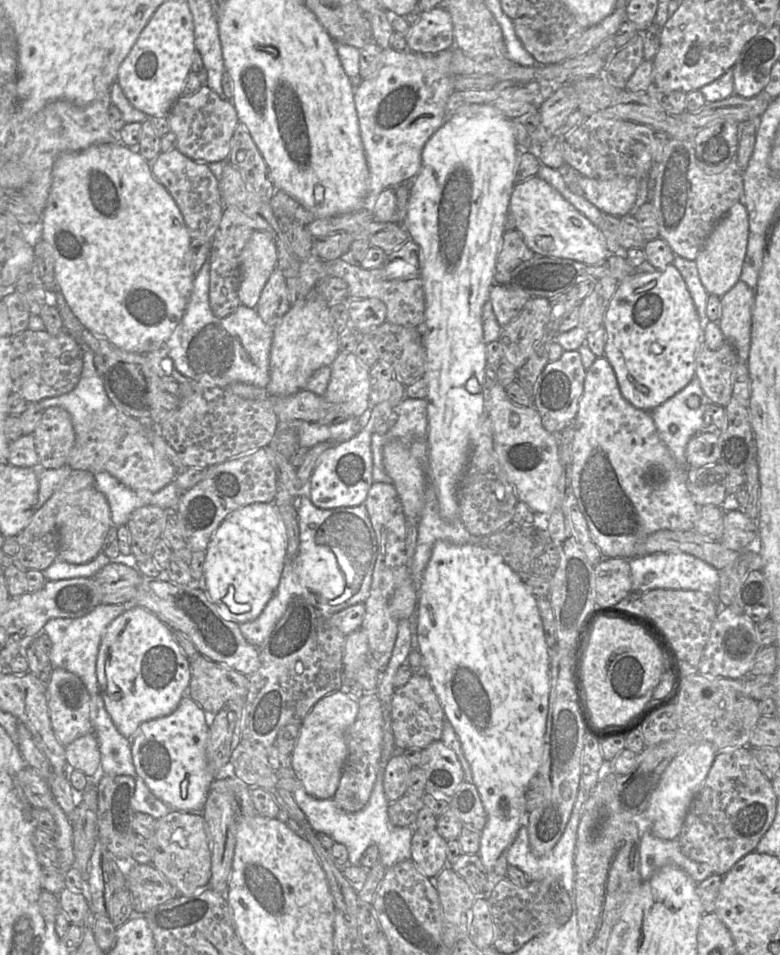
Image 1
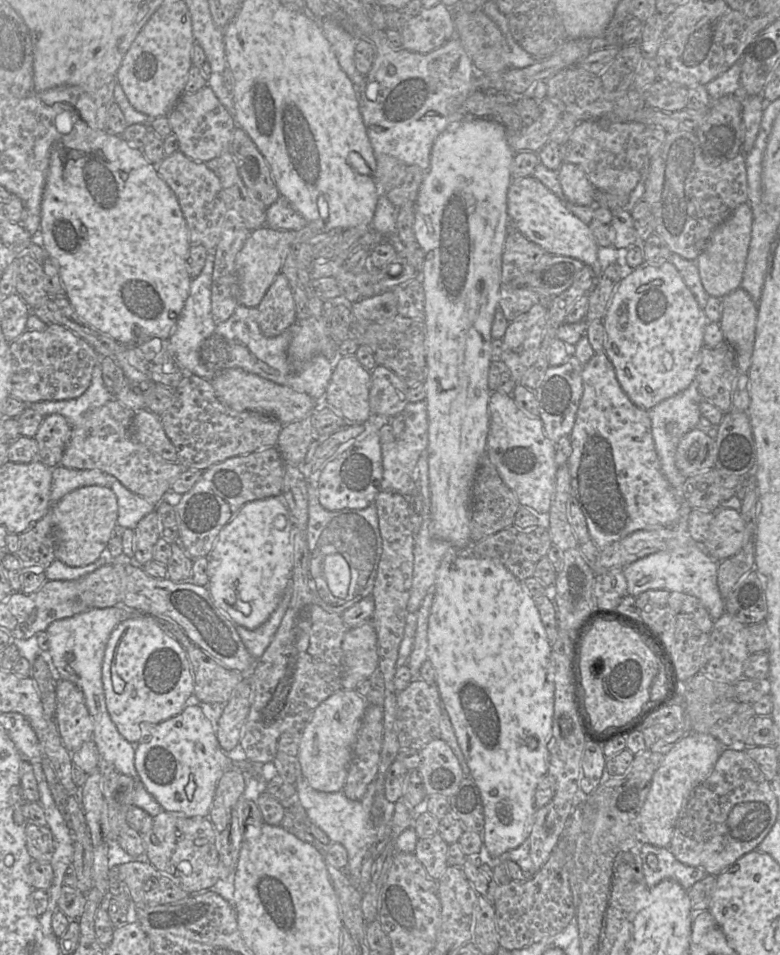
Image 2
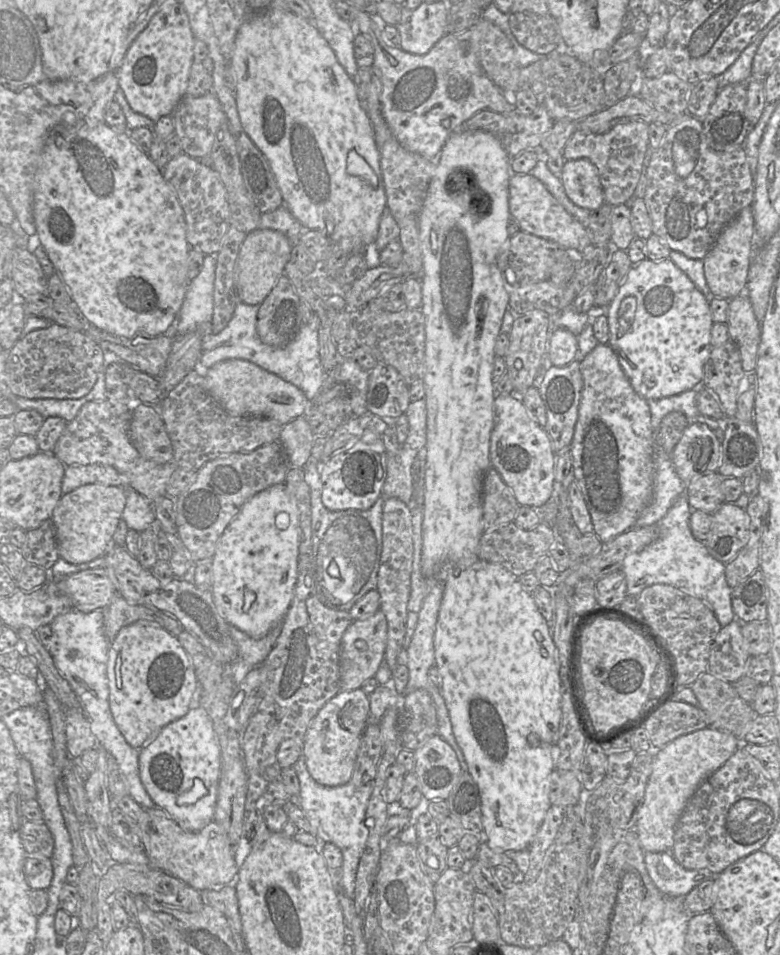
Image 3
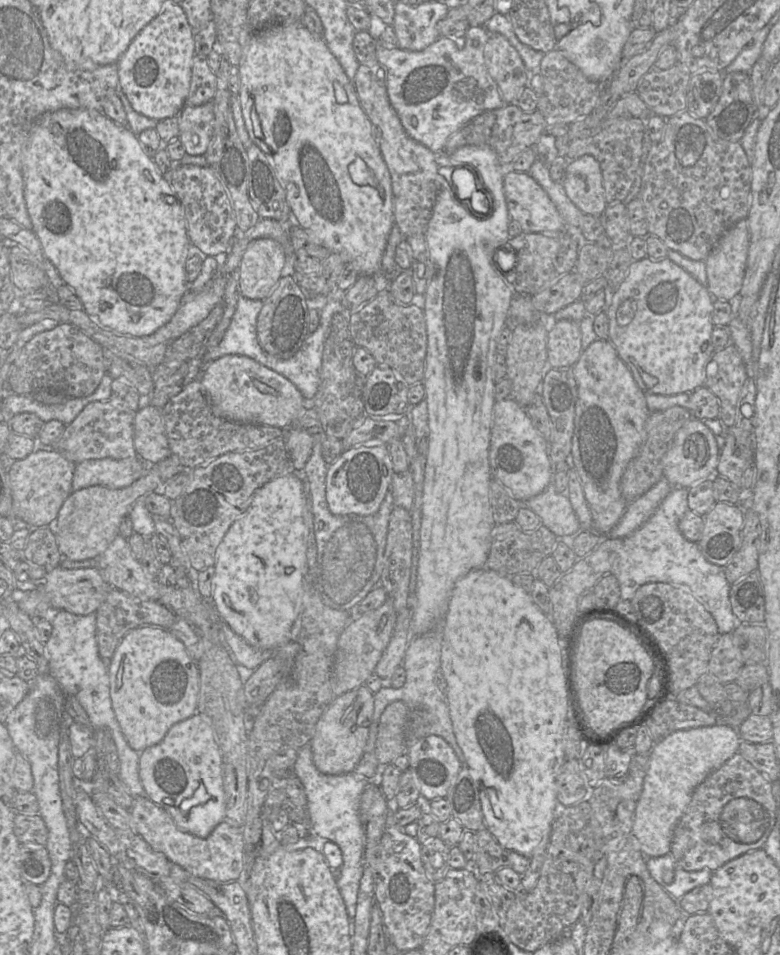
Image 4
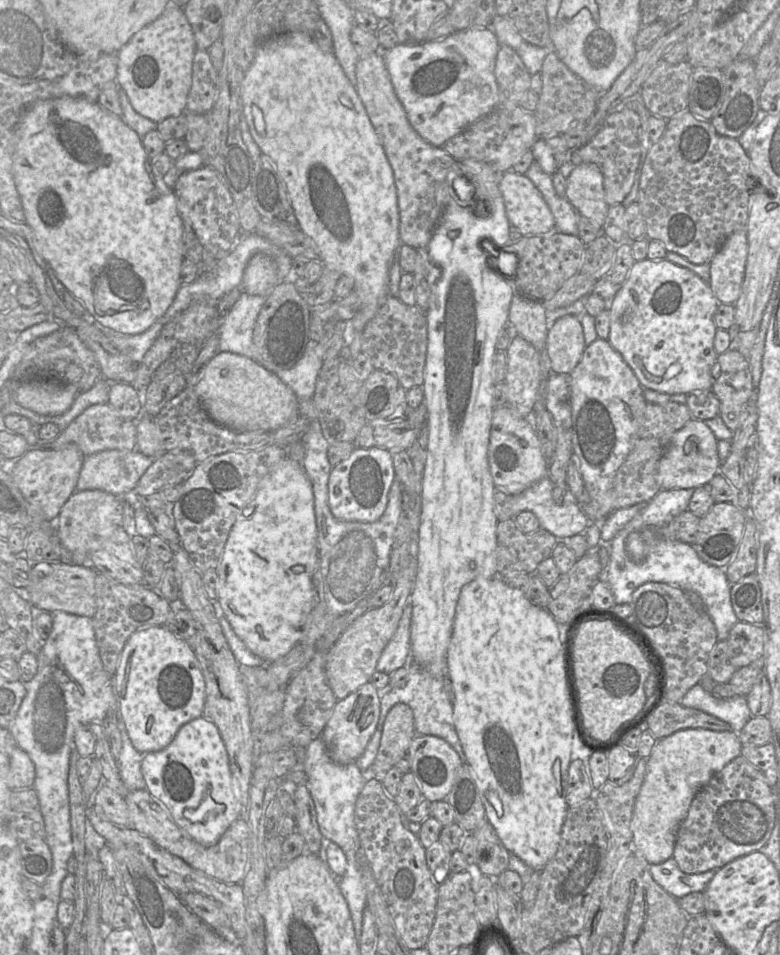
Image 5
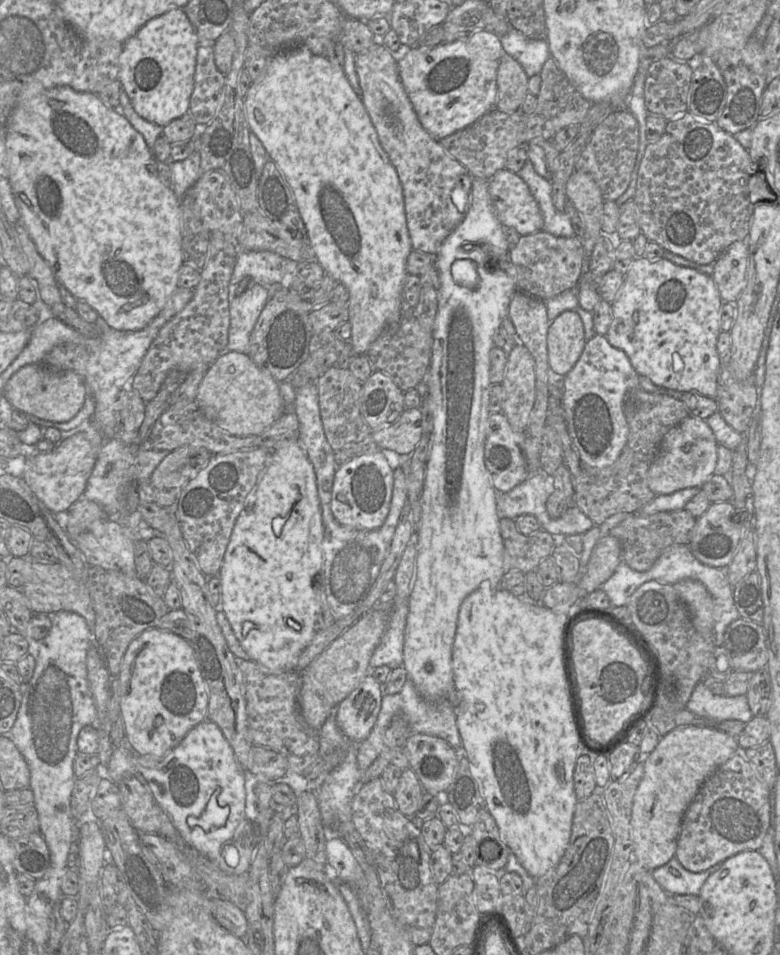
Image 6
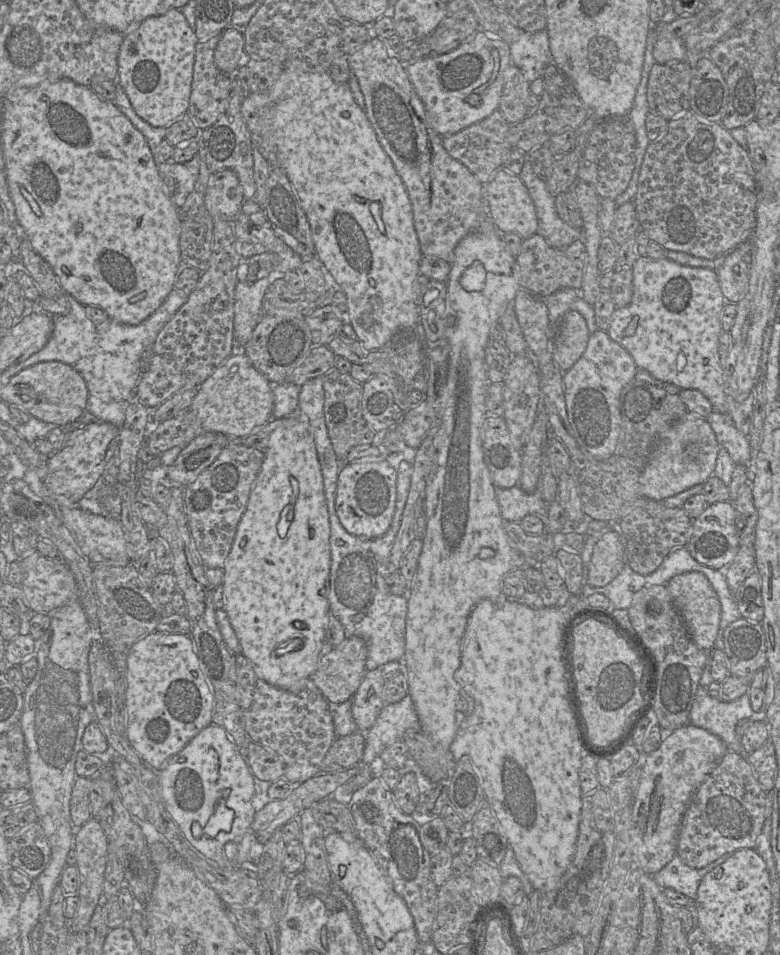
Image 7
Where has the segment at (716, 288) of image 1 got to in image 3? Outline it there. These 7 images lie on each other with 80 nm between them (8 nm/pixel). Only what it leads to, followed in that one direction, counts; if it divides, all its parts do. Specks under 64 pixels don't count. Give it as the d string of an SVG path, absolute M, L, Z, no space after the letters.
M746 207L723 228L714 245L703 259L705 279L714 297L731 300L738 295L744 294L751 261L753 233L753 213L751 207Z

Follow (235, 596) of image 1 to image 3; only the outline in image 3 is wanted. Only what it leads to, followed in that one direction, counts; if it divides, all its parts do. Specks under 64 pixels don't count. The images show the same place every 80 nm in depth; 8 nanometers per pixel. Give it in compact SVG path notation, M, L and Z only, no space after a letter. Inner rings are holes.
M284 483L275 484L269 488L255 494L249 500L247 500L239 513L229 523L224 530L223 534L219 538L215 553L210 560L212 566L212 584L210 591L212 593L214 604L219 614L231 625L237 629L243 631L252 638L259 639L268 634L268 632L275 626L281 626L282 621L289 609L294 596L294 588L297 581L298 575L298 556L299 556L299 545L301 538L301 527L299 522L299 512L296 504L292 501ZM279 513L286 513L289 517L289 524L286 529L278 529L275 525L276 516Z

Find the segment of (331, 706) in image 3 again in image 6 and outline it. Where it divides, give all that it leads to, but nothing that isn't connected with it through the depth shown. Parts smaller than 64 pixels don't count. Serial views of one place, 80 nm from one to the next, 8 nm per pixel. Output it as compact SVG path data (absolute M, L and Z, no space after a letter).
M368 673L336 706L337 726L352 743L361 743L371 733L381 710L383 696L382 685Z

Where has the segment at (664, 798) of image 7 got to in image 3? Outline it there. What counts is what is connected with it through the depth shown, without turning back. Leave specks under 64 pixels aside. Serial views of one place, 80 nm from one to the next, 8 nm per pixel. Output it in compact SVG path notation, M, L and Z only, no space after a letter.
M713 727L682 735L656 750L635 830L645 852L671 851L677 822L697 788L741 746L740 738Z

